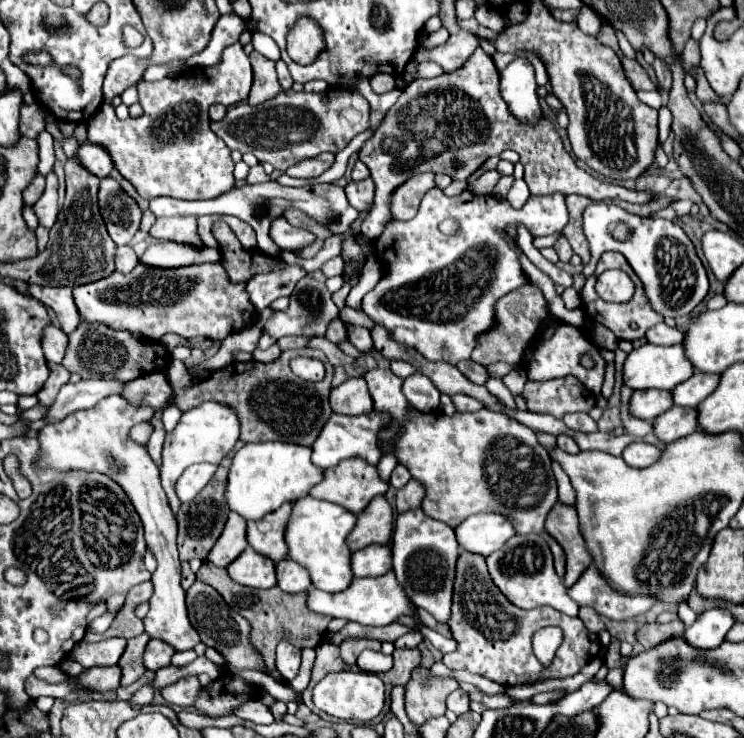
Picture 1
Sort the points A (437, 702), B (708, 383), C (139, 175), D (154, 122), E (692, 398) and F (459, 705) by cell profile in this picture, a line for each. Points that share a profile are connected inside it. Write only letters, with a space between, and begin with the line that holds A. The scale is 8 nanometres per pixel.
A
B E
C D
F

